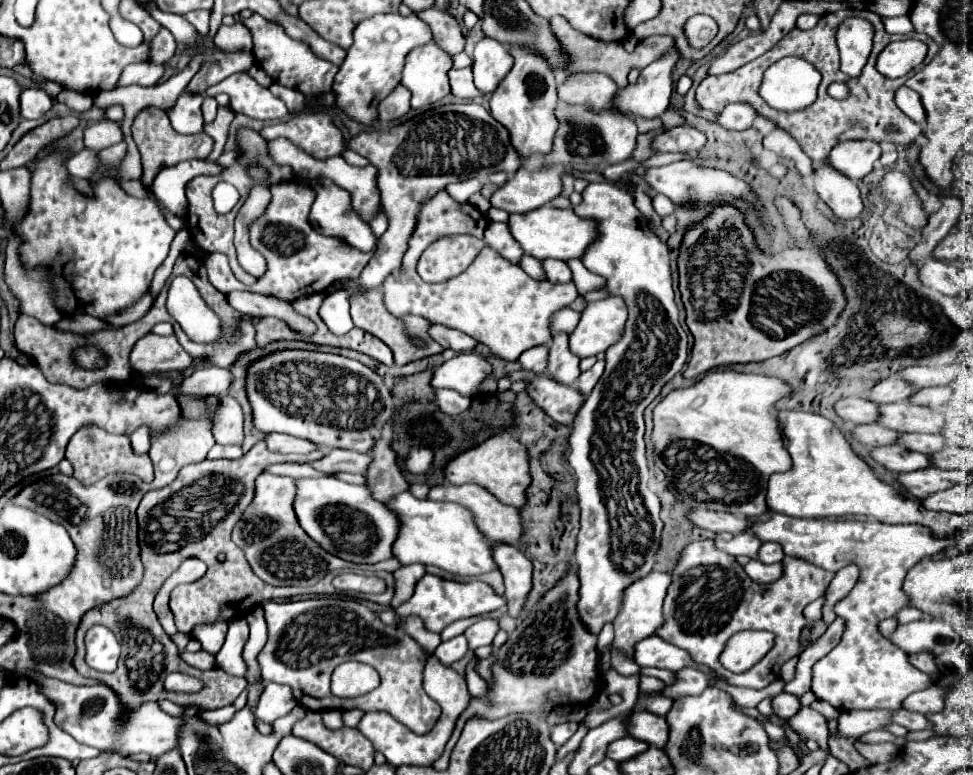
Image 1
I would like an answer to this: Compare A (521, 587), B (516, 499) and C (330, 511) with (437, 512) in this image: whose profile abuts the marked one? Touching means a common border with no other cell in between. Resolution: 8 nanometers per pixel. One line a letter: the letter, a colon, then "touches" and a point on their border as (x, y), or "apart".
A: touches (493, 557)
B: apart
C: touches (399, 528)

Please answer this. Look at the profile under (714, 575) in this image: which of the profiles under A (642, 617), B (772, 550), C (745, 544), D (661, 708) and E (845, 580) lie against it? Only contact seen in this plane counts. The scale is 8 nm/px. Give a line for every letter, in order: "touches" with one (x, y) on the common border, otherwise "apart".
A: touches (663, 604)
B: touches (770, 563)
C: touches (722, 549)
D: touches (665, 696)
E: touches (829, 583)

